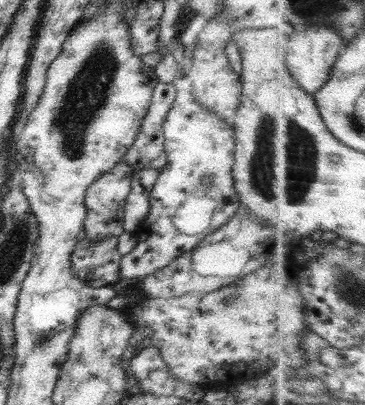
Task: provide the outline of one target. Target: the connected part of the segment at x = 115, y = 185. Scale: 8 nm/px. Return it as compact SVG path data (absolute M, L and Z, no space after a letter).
M120 161L109 172L103 174L89 185L84 196L87 207L87 216L84 222L85 236L92 241L101 240L103 237L118 237L124 228L121 223L124 219L124 206L129 192L133 174L132 166Z

